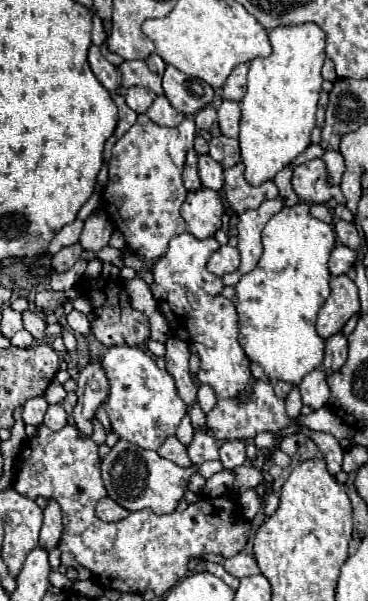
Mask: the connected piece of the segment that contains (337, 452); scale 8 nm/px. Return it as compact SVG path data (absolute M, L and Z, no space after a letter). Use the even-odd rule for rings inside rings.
M299 426L299 432L317 444L317 448L321 450L321 454L327 462L327 470L331 474L337 474L341 470L341 460L343 460L343 448L339 446L339 440L327 432L309 430L307 426Z

